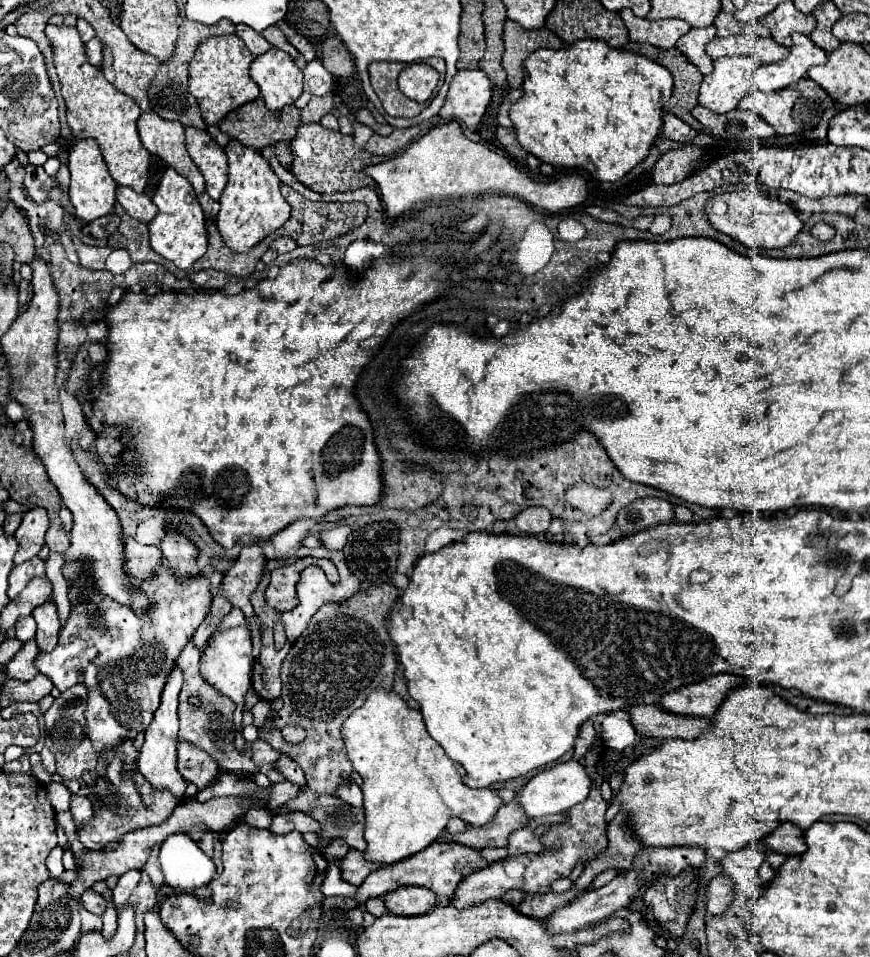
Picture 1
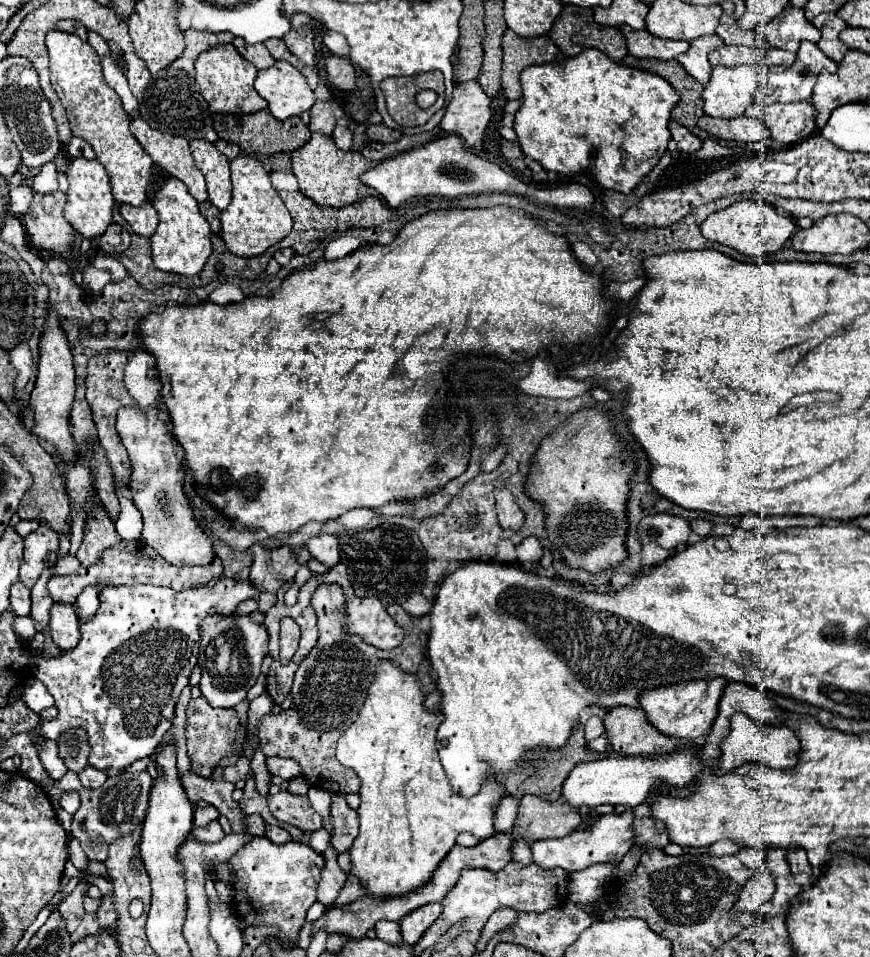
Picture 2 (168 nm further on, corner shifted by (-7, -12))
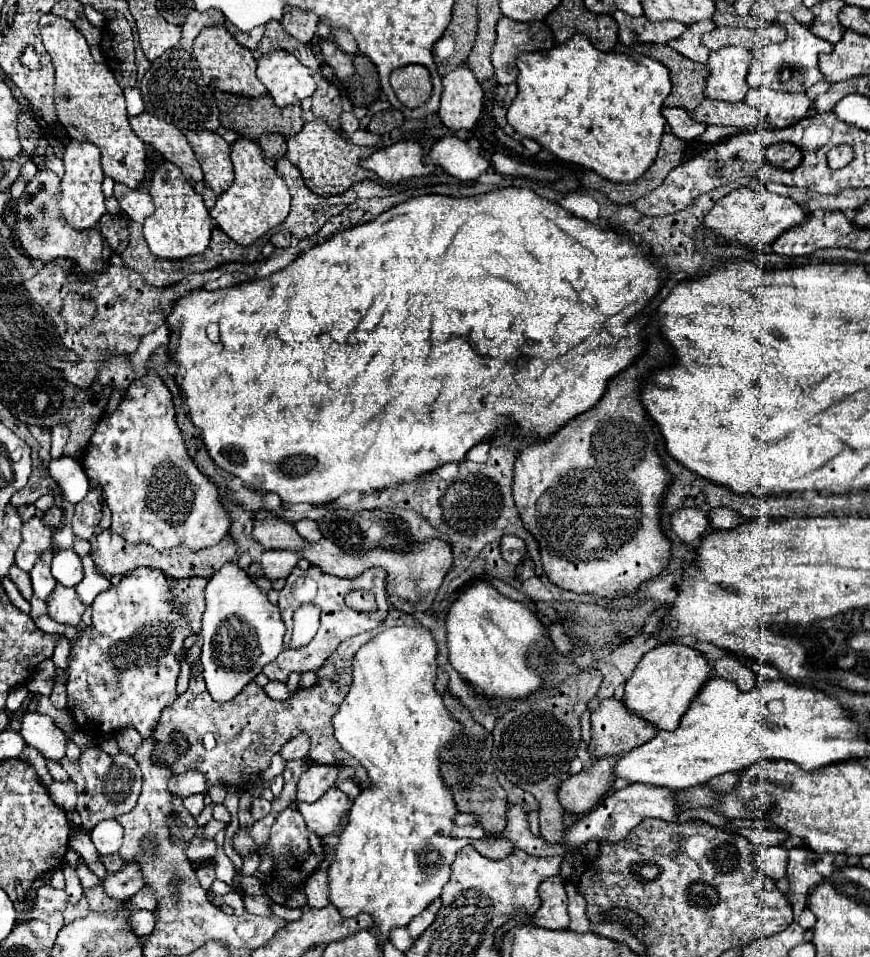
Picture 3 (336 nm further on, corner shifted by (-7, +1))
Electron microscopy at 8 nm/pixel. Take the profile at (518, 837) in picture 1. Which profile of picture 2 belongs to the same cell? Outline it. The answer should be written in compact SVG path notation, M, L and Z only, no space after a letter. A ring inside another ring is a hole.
M628 808L622 814L602 814L588 830L574 830L568 836L562 838L550 838L550 840L538 840L532 842L532 856L534 864L552 870L562 868L566 872L584 870L596 862L612 862L614 866L620 864L620 860L626 856L626 852L634 844L634 832L632 832L634 814Z

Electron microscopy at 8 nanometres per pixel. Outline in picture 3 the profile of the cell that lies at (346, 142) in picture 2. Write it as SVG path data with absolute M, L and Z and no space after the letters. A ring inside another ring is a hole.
M342 113L340 115L340 127L342 127L342 133L350 137L358 129L358 119L354 117L354 113Z

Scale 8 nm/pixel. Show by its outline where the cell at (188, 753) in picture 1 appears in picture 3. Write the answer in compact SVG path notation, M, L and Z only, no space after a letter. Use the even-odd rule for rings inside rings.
M188 769L186 773L172 775L168 789L170 789L170 793L176 793L180 797L188 797L188 795L194 795L194 793L204 795L204 793L208 793L208 781L204 779L202 773Z

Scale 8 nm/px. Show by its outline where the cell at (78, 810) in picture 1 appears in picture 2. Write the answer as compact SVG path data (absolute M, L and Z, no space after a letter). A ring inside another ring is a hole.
M62 792L62 796L60 796L60 804L62 804L62 808L66 810L66 812L70 812L70 814L74 814L78 808L80 808L80 796L78 796L78 792Z

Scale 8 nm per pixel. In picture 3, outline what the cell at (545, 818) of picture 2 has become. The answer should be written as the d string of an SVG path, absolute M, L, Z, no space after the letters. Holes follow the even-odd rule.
M610 757L596 759L590 771L580 771L578 775L568 777L558 789L558 801L564 813L584 815L594 809L610 791L612 781L614 775L610 775Z

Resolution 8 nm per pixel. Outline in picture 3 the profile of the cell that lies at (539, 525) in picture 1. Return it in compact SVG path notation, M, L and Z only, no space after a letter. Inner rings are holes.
M504 535L500 547L502 547L502 557L514 565L518 565L526 557L526 541L516 535Z

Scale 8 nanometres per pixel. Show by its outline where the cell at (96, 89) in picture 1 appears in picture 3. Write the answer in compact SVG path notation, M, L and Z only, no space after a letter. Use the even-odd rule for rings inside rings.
M46 13L38 21L38 29L56 69L54 99L60 123L66 127L72 139L90 141L100 147L102 169L106 177L112 177L114 181L136 189L146 173L146 145L128 125L124 95L114 73L106 65L92 59L84 35L68 19Z

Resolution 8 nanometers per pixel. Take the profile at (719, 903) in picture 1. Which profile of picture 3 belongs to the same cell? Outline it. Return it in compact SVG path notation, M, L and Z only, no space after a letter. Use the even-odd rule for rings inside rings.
M768 847L764 849L756 861L754 861L754 867L758 873L778 881L786 875L786 859L788 859L788 851L784 851L782 847Z

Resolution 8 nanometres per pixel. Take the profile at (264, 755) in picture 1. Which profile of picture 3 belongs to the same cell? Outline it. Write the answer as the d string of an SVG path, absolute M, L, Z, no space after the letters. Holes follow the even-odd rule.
M298 735L298 737L290 739L290 741L280 749L280 755L282 755L286 761L304 759L304 757L308 755L308 749L310 749L310 739L306 739L306 735Z

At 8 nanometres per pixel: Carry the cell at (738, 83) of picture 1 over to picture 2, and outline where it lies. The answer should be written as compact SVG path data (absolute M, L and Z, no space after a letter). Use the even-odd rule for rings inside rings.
M714 66L710 82L704 88L704 112L714 118L738 118L752 104L758 88L758 66Z

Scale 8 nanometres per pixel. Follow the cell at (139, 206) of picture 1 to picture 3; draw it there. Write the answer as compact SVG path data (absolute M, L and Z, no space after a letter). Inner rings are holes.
M114 183L114 197L118 199L124 213L136 223L144 223L144 219L154 213L152 197L146 191L128 189L128 187L120 185L120 183Z

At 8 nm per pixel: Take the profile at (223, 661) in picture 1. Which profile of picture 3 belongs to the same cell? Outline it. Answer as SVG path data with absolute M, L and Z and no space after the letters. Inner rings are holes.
M226 563L216 571L204 589L206 611L202 615L202 665L206 689L214 701L234 699L266 663L284 649L284 623L276 605L252 583L236 563Z

